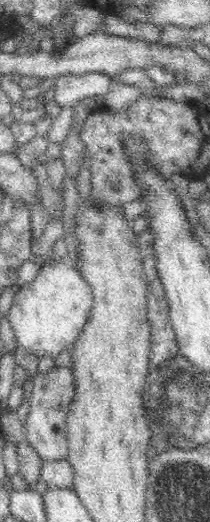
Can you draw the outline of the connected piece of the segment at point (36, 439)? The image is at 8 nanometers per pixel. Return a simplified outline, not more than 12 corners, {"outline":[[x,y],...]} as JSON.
{"outline":[[74,375],[33,378],[25,440],[43,464],[68,460]]}

